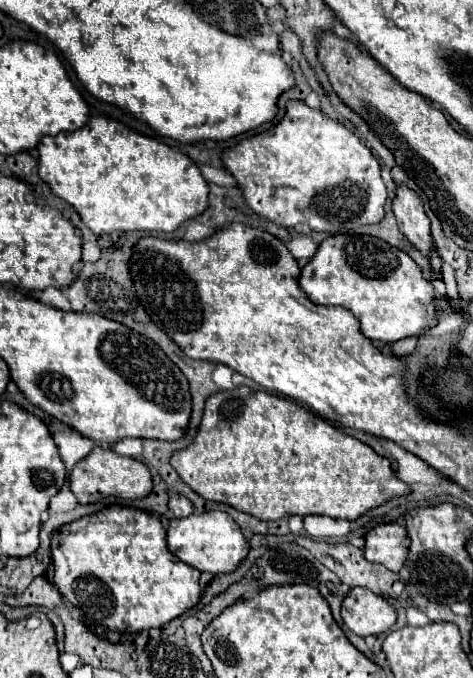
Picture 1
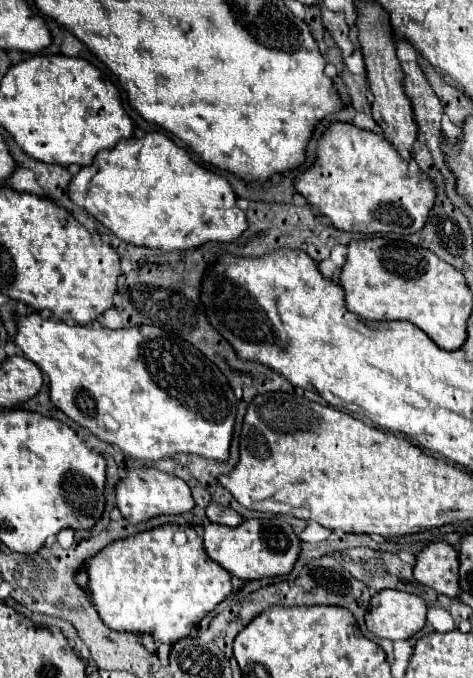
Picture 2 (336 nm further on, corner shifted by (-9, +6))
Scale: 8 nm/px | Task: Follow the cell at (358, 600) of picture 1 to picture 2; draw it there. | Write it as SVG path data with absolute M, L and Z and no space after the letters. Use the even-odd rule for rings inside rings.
M403 590L377 592L365 614L367 628L387 640L407 640L425 624L427 604L421 596Z

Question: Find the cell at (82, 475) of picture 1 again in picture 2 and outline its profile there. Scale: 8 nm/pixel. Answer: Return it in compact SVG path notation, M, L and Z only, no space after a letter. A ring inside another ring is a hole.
M131 468L127 470L127 476L121 478L115 486L115 504L125 520L139 524L161 514L189 512L193 508L193 498L189 486L175 474L167 474L157 468Z

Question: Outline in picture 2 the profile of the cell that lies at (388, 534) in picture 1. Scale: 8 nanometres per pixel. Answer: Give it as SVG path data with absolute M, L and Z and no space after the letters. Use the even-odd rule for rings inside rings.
M431 542L415 556L413 576L417 582L445 596L457 596L457 550L447 542Z

